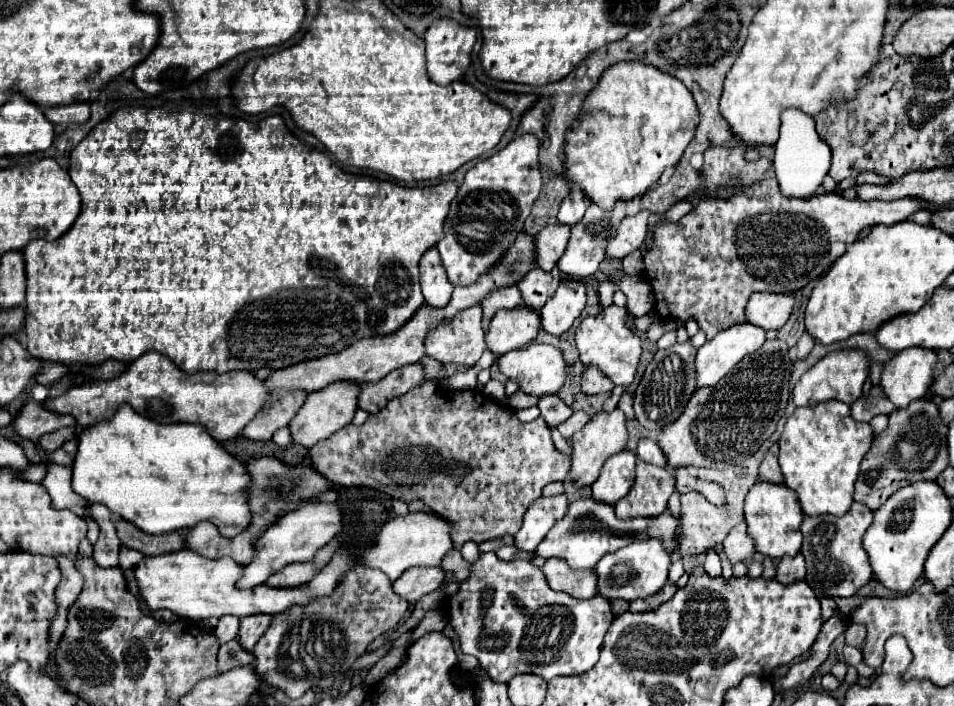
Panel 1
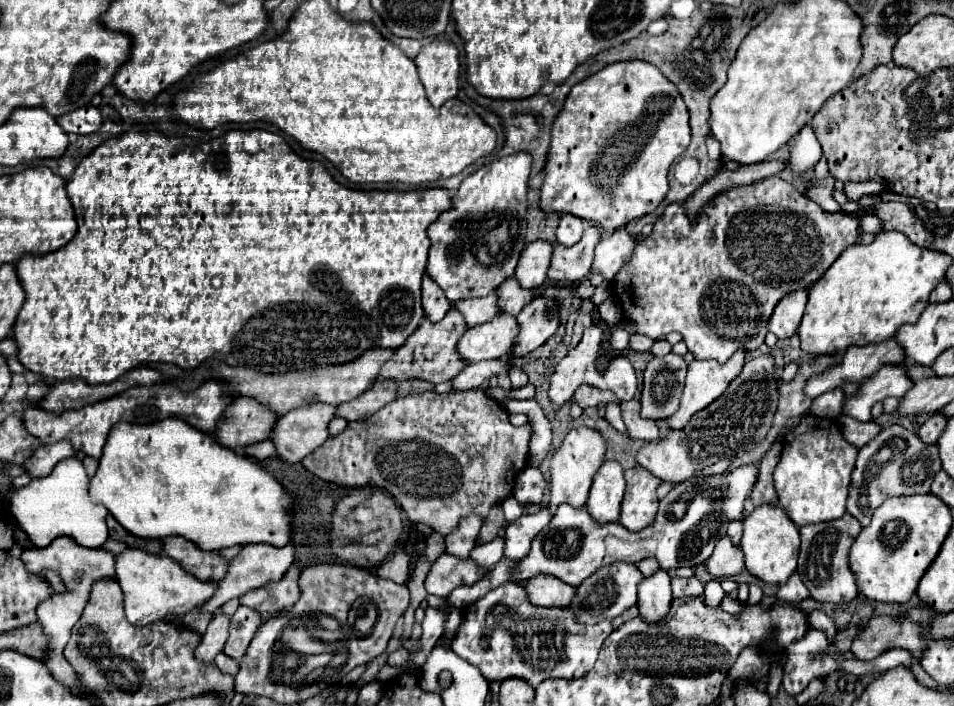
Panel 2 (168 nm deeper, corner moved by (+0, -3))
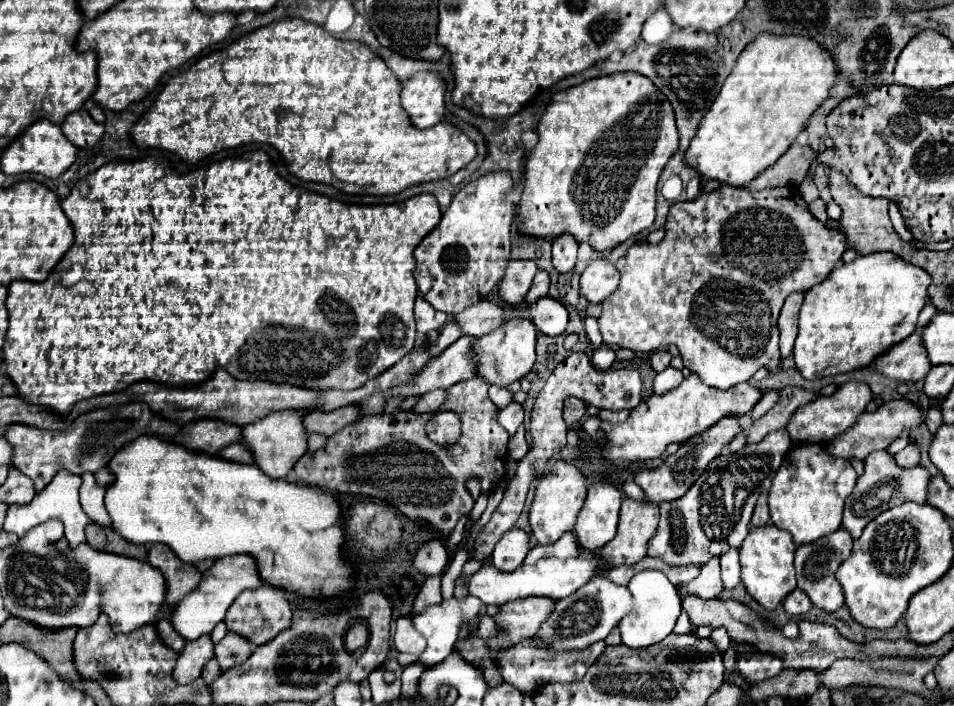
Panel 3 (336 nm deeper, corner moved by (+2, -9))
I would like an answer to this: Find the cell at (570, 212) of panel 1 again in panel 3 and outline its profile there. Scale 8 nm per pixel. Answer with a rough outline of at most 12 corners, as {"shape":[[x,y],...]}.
{"shape":[[564,233],[554,237],[552,263],[560,273],[576,265],[578,241]]}

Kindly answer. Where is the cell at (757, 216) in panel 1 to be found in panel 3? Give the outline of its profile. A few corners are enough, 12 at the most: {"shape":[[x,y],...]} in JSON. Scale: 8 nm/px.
{"shape":[[720,185],[618,259],[604,343],[710,387],[848,247],[796,189]]}

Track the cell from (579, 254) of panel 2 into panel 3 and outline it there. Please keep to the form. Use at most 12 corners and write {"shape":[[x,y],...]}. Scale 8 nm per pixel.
{"shape":[[538,271],[526,301],[544,297],[550,287],[550,273]]}

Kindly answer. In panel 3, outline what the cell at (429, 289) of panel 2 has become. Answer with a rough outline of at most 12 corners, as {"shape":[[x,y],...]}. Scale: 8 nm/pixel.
{"shape":[[422,295],[416,299],[414,317],[422,335],[436,335],[448,315],[436,311]]}

